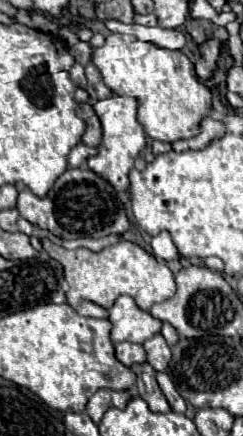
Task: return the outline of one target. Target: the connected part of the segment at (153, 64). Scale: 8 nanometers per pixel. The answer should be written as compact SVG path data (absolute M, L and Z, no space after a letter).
M109 34L105 38L105 44L101 48L93 50L91 62L99 68L105 84L119 96L133 96L139 100L137 118L143 124L145 132L153 140L161 142L175 142L175 140L189 140L195 138L201 132L201 120L211 114L211 90L201 84L195 76L195 68L189 62L189 58L181 50L165 50L159 46L153 46L151 42L141 42L137 38L129 38L123 34Z

